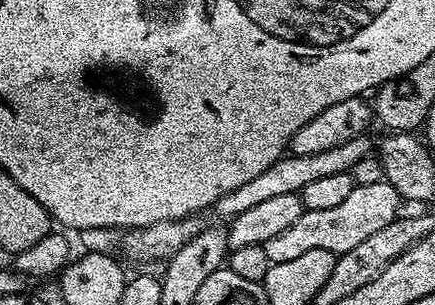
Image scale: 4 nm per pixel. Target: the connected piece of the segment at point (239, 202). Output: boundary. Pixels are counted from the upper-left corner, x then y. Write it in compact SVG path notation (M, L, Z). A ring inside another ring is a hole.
M365 135L346 139L346 143L338 143L338 147L330 147L330 151L317 151L314 155L285 155L270 163L266 171L259 173L255 179L249 179L247 183L242 183L242 187L230 191L230 195L222 195L214 206L214 213L224 217L220 219L231 219L242 215L250 207L255 207L257 203L269 201L278 195L290 195L291 193L300 193L306 187L306 183L314 183L317 179L322 179L329 175L338 175L351 171L354 163L358 159L366 159L373 152L374 141L371 136Z

